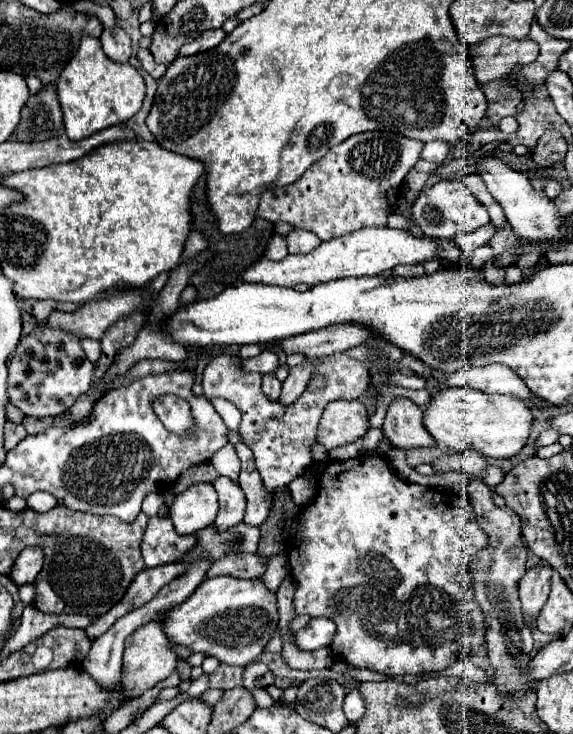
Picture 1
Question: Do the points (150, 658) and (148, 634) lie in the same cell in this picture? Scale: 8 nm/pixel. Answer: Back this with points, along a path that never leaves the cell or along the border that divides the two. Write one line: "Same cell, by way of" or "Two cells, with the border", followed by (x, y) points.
Same cell, by way of (149, 646)

